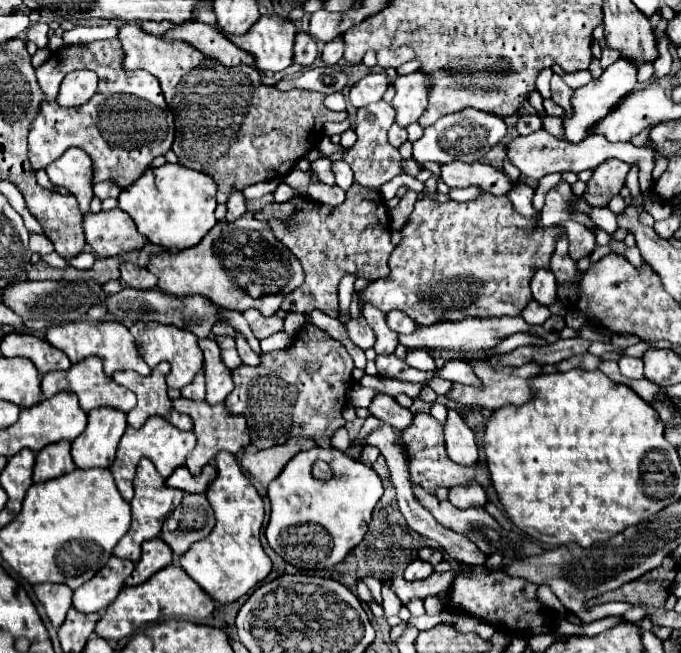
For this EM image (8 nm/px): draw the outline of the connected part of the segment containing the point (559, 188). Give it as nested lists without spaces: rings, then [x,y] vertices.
[[[559,181],[545,197],[545,205],[541,209],[541,221],[549,227],[549,225],[559,225],[563,221],[577,221],[579,225],[583,225],[585,229],[589,229],[591,233],[597,233],[597,225],[591,221],[591,217],[579,209],[573,207],[573,201],[577,197],[571,191],[571,185],[567,181]]]

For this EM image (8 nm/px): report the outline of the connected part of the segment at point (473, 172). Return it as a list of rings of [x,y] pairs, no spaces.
[[[447,163],[441,167],[441,179],[451,187],[469,187],[475,185],[493,195],[507,195],[517,181],[511,181],[501,169],[481,163]]]

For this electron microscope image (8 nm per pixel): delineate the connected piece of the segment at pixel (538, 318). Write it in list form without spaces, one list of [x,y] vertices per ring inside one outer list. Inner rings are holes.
[[[531,301],[529,307],[525,307],[525,311],[521,313],[521,317],[523,317],[529,325],[543,325],[543,323],[549,319],[549,315],[551,315],[549,309],[537,305],[535,301]]]

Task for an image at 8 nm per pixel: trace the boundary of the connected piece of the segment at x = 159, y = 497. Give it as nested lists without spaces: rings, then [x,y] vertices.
[[[143,457],[139,461],[137,475],[135,475],[133,485],[135,485],[135,497],[131,499],[131,515],[133,515],[131,517],[131,527],[121,537],[121,541],[117,543],[117,547],[113,549],[113,555],[137,563],[141,559],[141,543],[143,541],[149,541],[149,539],[153,539],[153,537],[157,537],[161,533],[161,527],[163,527],[165,517],[173,511],[173,507],[177,507],[177,503],[181,503],[183,491],[181,489],[167,487],[165,485],[165,479],[157,473],[155,465],[147,457]]]

